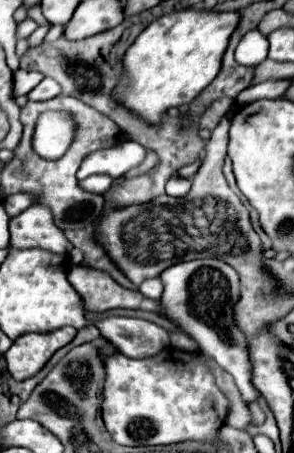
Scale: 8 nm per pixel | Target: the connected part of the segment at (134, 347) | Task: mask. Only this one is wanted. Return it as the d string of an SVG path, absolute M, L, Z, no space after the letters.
M106 317L96 325L126 357L150 357L170 347L170 333L144 319Z

